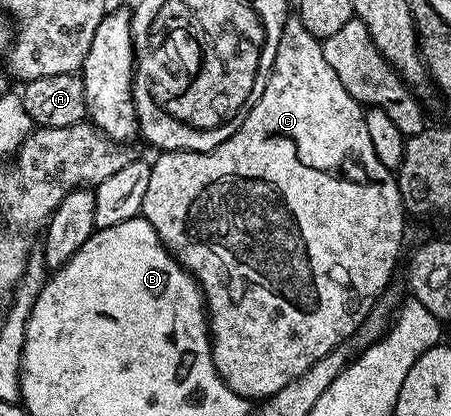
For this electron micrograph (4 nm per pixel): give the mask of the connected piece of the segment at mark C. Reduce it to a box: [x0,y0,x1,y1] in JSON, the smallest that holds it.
[140,16,408,400]

